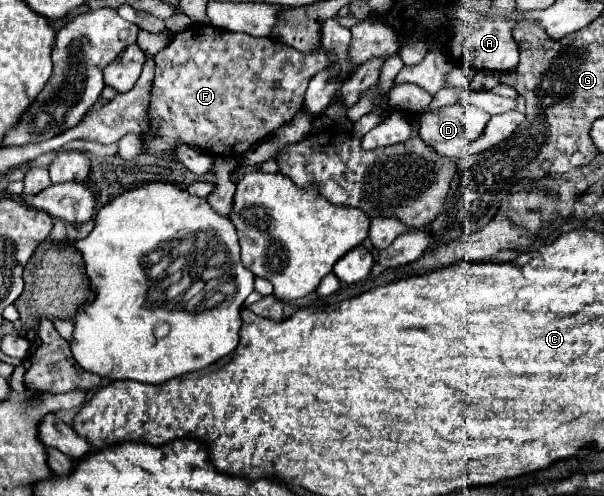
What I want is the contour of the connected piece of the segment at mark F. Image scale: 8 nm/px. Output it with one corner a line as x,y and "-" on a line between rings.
191,24
191,28
177,32
167,48
155,54
155,80
149,102
151,130
143,140
143,154
151,154
163,160
171,160
169,148
175,144
187,144
205,150
207,154
243,154
255,142
291,122
303,106
303,96
309,80
325,70
329,60
323,50
313,54
301,54
295,48
271,40
219,30
213,26

